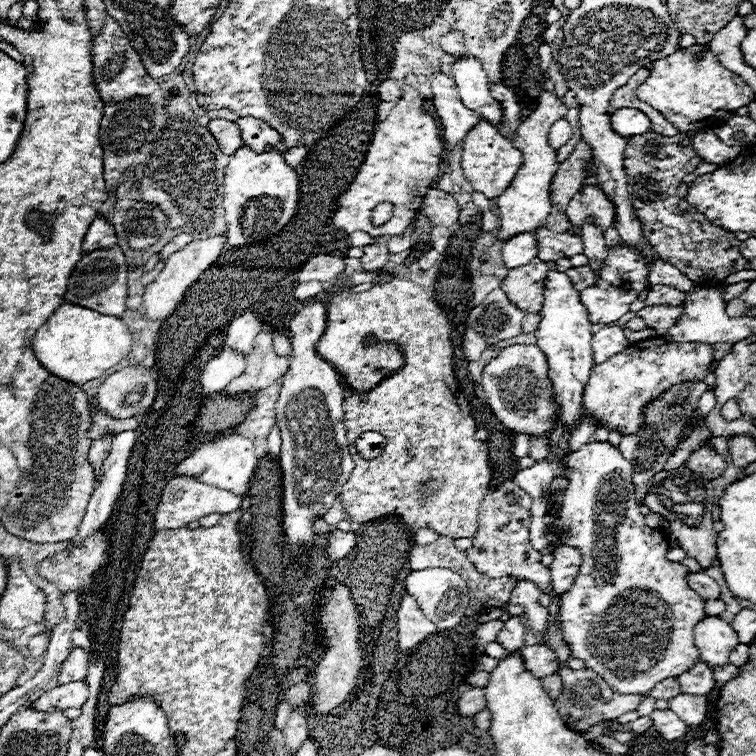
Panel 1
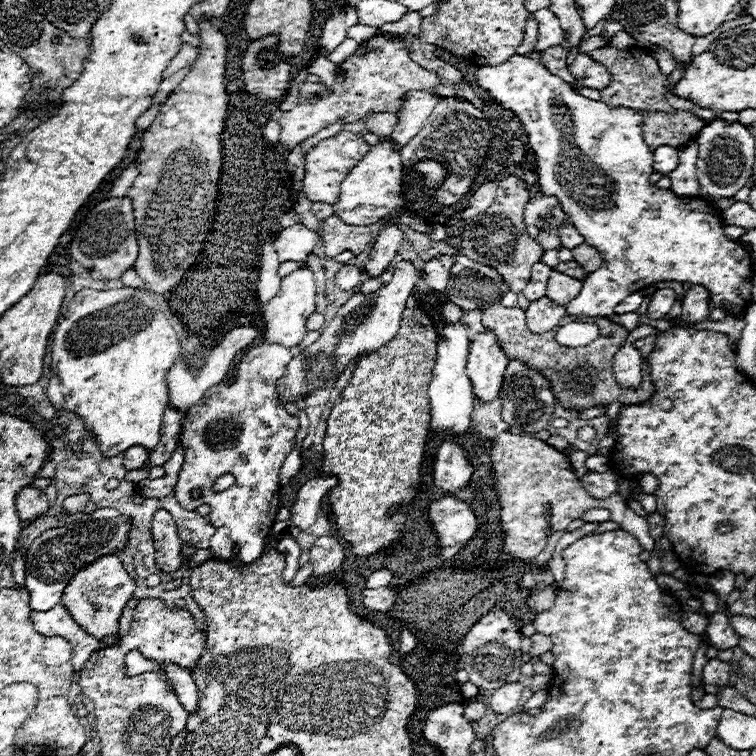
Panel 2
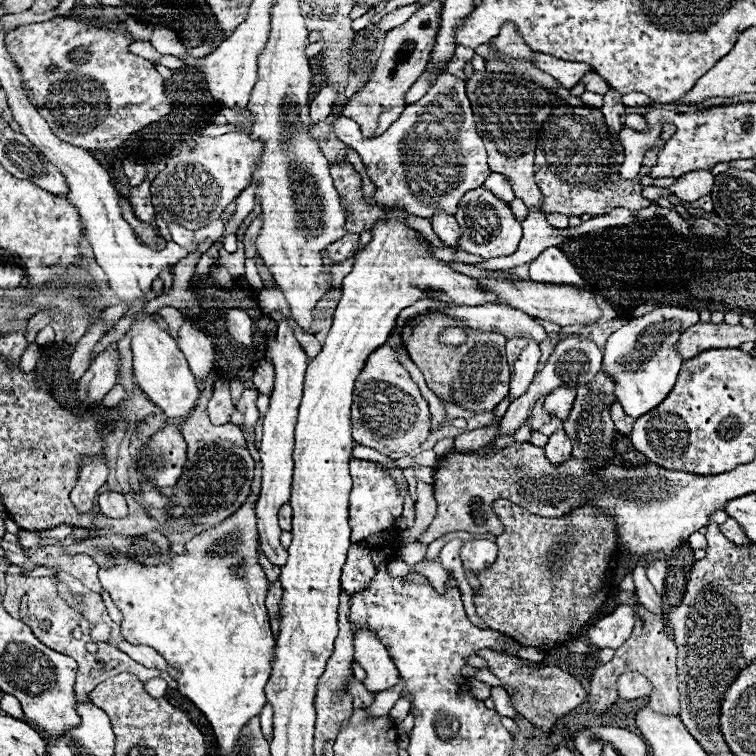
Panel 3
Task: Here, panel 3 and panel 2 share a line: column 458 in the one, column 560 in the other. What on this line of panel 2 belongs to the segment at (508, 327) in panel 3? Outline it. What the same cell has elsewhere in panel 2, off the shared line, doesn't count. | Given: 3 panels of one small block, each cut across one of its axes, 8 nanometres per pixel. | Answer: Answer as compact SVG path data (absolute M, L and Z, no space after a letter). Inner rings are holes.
M540 298L530 302L526 310L526 324L532 332L548 332L558 326L558 322L566 316L566 308L552 302L550 298Z

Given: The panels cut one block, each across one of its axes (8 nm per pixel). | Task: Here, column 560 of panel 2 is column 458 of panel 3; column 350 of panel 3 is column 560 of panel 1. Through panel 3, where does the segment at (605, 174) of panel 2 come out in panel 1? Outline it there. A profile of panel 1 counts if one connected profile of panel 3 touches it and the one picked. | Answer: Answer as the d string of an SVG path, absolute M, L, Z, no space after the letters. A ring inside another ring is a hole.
M560 120L560 122L554 122L552 128L550 128L550 134L548 134L548 142L554 150L558 150L560 146L564 146L573 134L573 128L566 120Z

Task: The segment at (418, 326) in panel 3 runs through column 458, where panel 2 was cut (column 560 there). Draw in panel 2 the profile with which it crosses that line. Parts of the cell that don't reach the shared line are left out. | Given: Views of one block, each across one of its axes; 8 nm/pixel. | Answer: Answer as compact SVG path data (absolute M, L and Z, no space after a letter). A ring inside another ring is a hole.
M494 302L486 310L482 310L482 324L486 326L488 332L496 334L496 340L498 340L500 348L504 350L506 358L522 360L526 366L536 368L550 382L552 394L562 408L582 412L582 410L594 408L594 406L608 406L612 402L640 404L640 402L650 400L650 396L654 394L654 384L648 382L646 376L644 376L644 384L638 392L630 392L630 390L626 392L616 382L614 372L612 372L612 360L614 360L616 352L624 346L628 330L622 326L616 326L614 322L608 322L608 318L588 318L588 322L598 322L600 336L588 346L568 348L568 346L560 346L556 342L554 330L544 332L544 334L530 332L526 326L526 314L520 308L504 308L500 302Z

